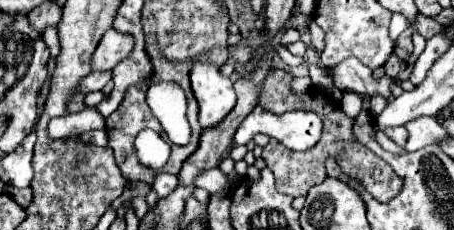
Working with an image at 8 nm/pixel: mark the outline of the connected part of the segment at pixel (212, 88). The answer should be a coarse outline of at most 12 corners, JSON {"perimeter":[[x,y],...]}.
{"perimeter":[[194,62],[192,90],[202,130],[218,126],[236,106],[230,78]]}

